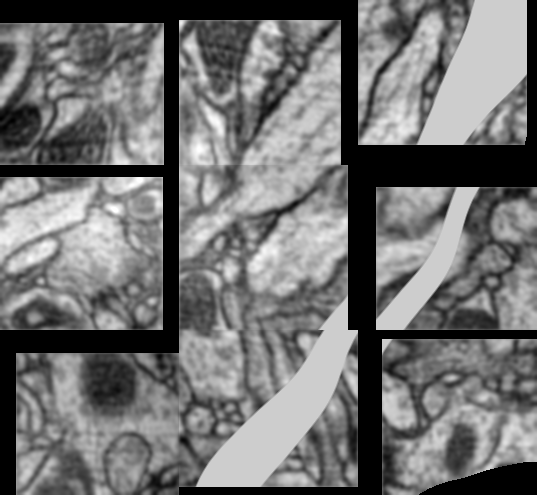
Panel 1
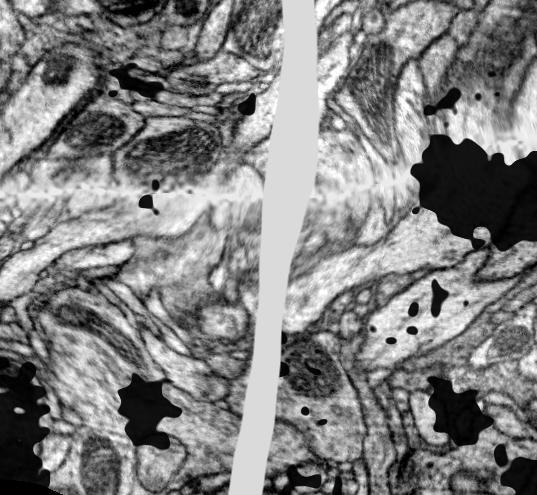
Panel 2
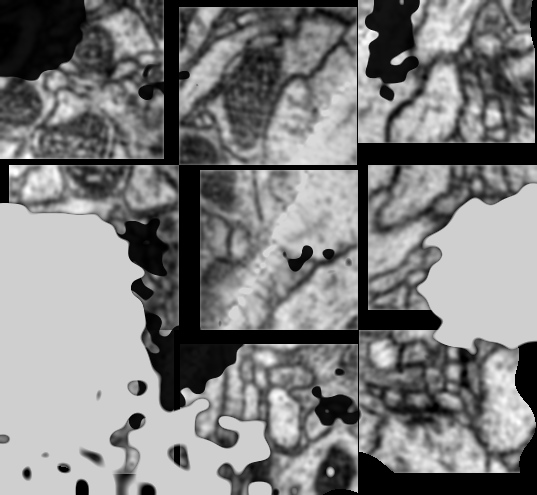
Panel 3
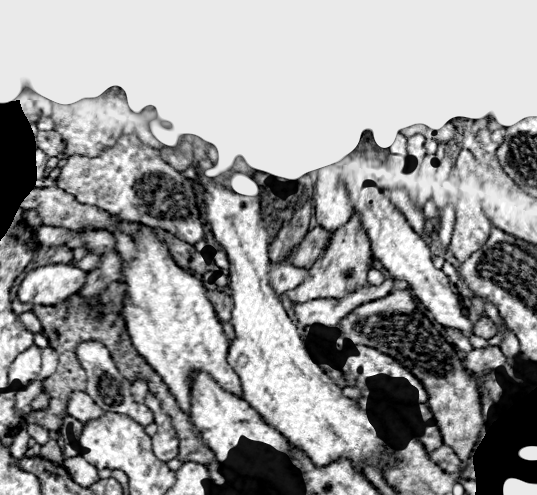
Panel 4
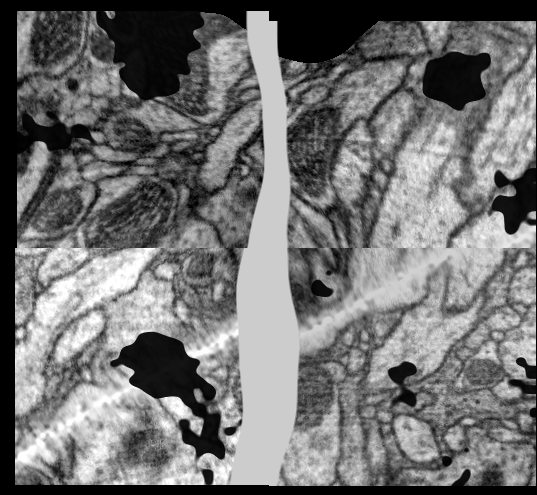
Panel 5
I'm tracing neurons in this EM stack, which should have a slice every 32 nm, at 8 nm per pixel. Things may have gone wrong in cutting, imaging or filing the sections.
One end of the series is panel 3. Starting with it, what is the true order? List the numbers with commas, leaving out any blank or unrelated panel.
3, 1, 5, 2, 4

